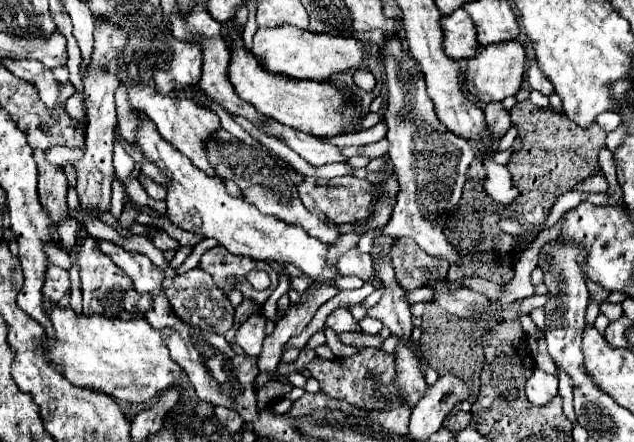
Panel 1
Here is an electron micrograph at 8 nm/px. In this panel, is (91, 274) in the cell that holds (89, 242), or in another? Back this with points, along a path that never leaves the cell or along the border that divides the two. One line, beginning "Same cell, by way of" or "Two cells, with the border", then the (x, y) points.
Same cell, by way of (90, 259)

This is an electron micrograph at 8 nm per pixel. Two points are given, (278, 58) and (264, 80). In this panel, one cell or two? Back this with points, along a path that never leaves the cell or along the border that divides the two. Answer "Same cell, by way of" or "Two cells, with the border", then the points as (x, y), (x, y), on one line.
Two cells, with the border (251, 50), (254, 57), (257, 57), (259, 62), (272, 73), (281, 73), (299, 80), (328, 81)

